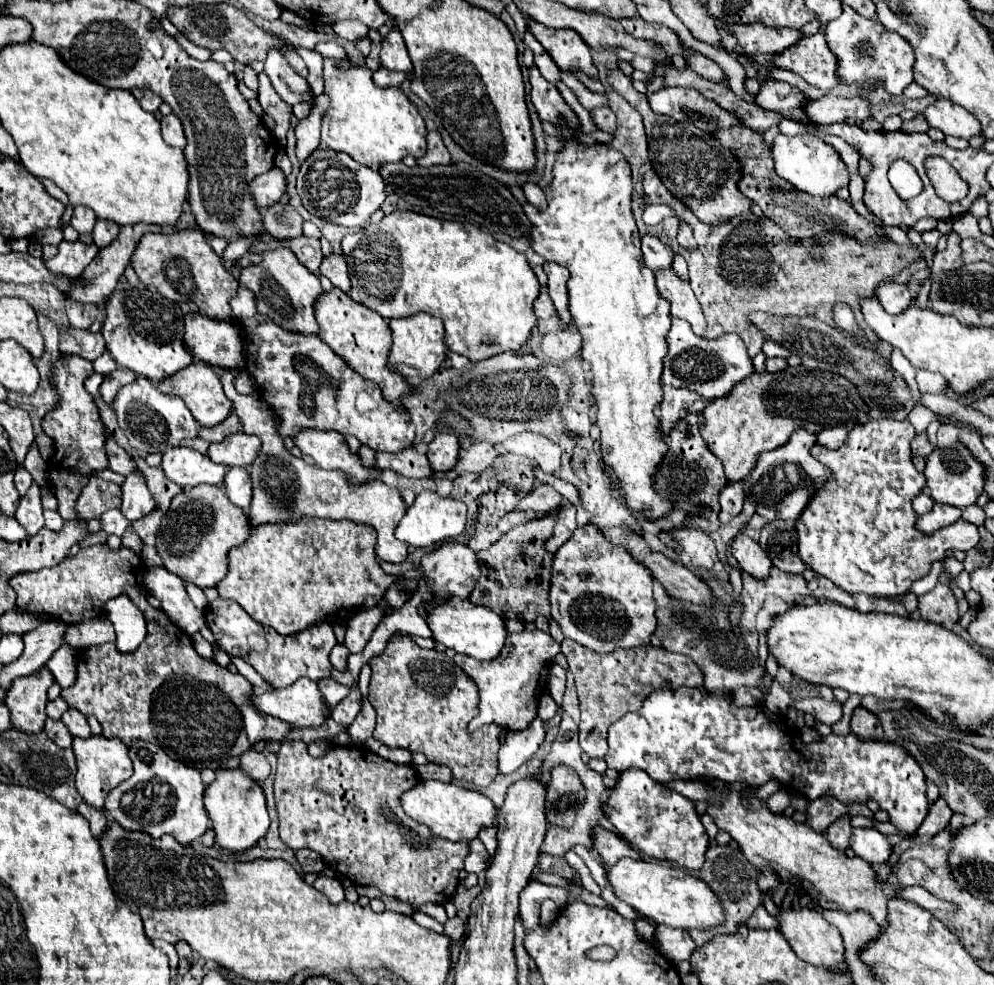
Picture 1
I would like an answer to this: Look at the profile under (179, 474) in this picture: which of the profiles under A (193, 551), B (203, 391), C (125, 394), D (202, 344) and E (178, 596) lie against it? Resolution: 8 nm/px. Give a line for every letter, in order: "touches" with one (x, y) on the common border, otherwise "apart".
A: touches (202, 483)
B: apart
C: touches (171, 447)
D: apart
E: apart

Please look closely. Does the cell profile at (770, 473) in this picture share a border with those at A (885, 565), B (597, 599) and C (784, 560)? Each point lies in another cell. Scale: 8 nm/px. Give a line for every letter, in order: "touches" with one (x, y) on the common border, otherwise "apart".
A: touches (818, 483)
B: apart
C: touches (781, 520)

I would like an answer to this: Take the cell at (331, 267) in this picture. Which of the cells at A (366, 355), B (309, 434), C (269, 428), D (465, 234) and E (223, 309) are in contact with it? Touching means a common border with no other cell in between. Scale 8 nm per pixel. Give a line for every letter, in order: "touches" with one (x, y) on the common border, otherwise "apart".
A: touches (341, 289)
B: apart
C: apart
D: touches (347, 272)
E: apart

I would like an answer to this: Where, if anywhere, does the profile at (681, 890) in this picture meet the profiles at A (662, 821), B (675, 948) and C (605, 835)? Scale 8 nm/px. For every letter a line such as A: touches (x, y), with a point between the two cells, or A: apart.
A: touches (681, 868)
B: touches (672, 927)
C: touches (623, 857)

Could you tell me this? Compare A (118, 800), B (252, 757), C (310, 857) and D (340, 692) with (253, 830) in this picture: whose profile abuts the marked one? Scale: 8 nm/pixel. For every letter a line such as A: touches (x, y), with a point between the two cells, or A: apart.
A: touches (204, 806)
B: touches (248, 776)
C: apart
D: apart

